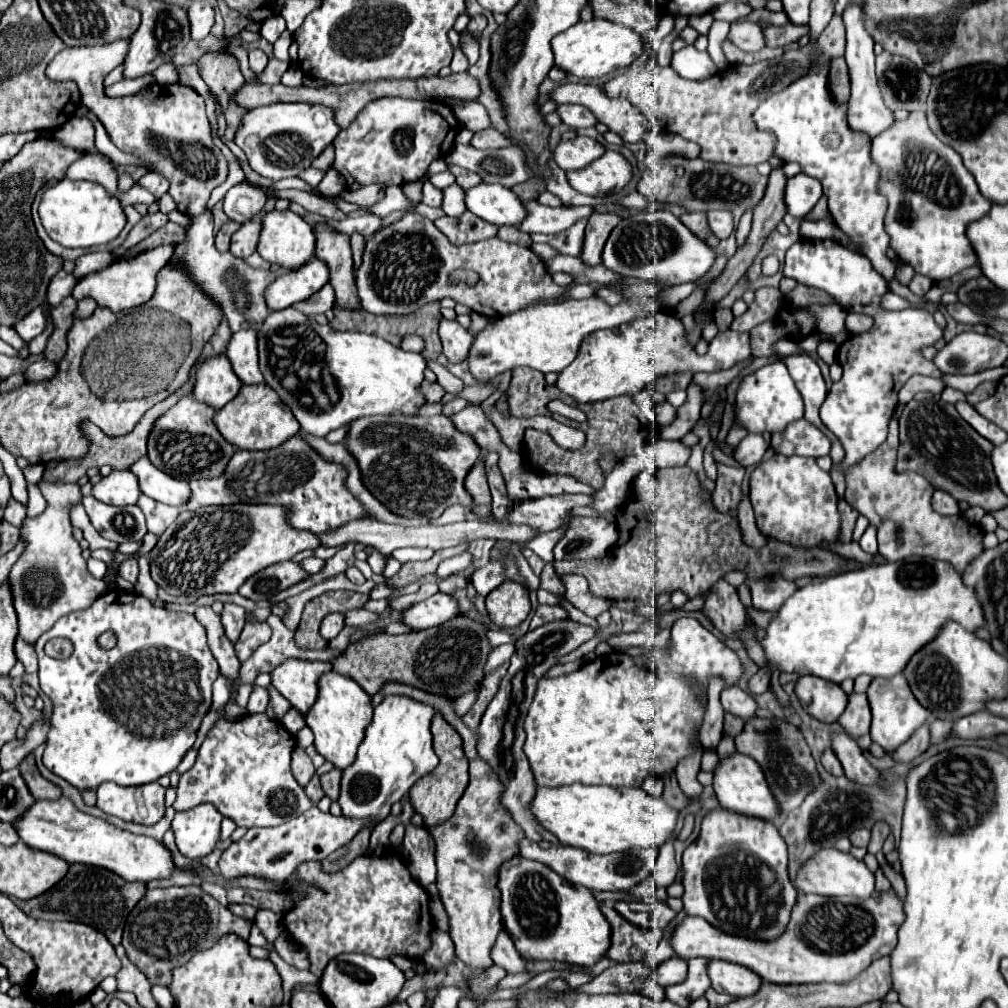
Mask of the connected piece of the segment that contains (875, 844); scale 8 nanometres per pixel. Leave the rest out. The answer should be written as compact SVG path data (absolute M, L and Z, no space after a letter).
M877 821L875 825L873 825L873 829L871 829L871 841L869 841L869 847L867 847L867 851L869 853L877 853L877 851L881 851L881 847L883 847L883 843L885 843L885 839L887 839L887 835L891 833L891 827L885 823L885 821Z

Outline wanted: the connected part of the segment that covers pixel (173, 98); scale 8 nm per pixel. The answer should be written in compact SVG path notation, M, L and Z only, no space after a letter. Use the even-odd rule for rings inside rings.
M129 39L97 47L67 47L47 67L47 77L53 81L75 81L81 91L81 103L87 105L93 115L103 123L111 141L127 153L151 163L161 175L171 181L171 197L177 209L189 217L205 213L211 191L221 185L229 175L229 163L219 147L215 147L209 133L209 119L205 115L205 101L191 87L173 83L153 83L133 95L105 97L103 79L107 73L123 63L129 51ZM123 107L123 109L121 109ZM171 113L171 117L169 117Z

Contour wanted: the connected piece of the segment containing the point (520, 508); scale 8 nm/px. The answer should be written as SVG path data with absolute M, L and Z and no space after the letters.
M557 495L557 497L541 497L541 499L531 499L515 505L507 521L511 523L529 523L537 531L553 531L557 529L563 519L567 517L567 511L581 505L587 507L593 503L593 497L589 495Z

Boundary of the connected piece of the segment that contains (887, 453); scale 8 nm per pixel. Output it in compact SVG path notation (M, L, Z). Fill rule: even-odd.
M893 419L889 425L889 437L887 441L873 451L873 455L867 455L861 459L861 463L855 463L845 471L847 477L847 491L845 501L855 507L861 515L865 515L871 525L877 527L879 537L879 553L887 557L887 561L899 561L911 555L921 557L933 557L949 561L959 573L967 567L971 559L975 559L983 551L983 531L979 525L973 525L965 521L965 517L957 515L957 525L951 517L943 517L931 509L931 495L933 485L921 477L921 475L899 475L895 471L895 459L897 459L897 421Z

